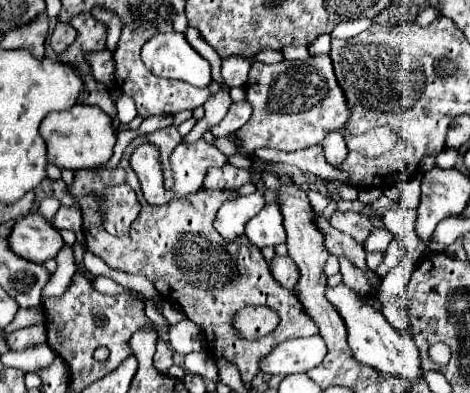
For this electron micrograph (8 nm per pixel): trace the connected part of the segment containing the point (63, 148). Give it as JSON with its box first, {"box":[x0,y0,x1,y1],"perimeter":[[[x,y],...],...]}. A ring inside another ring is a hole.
{"box":[39,104,117,170],"perimeter":[[[75,104],[73,108],[63,112],[47,114],[45,120],[41,122],[39,132],[47,142],[49,162],[59,168],[71,168],[71,170],[97,168],[107,164],[109,158],[113,156],[113,146],[117,140],[111,116],[97,106],[83,106],[83,104]]]}

